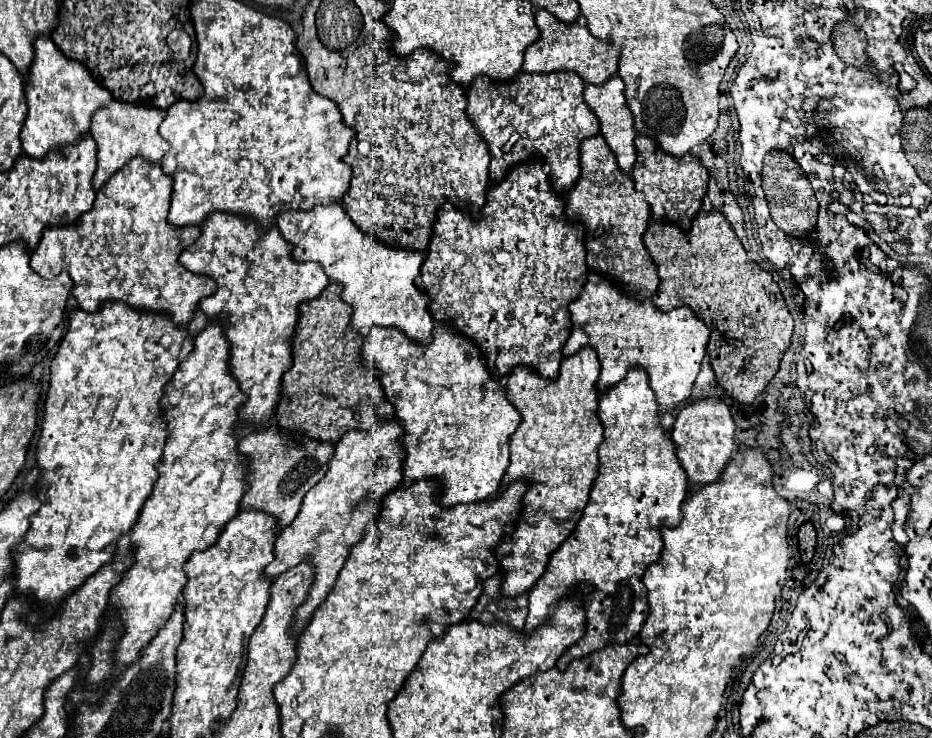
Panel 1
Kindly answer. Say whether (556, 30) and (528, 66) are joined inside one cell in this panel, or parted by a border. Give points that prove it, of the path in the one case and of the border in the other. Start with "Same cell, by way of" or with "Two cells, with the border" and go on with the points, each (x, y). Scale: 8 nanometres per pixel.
Same cell, by way of (541, 59)

